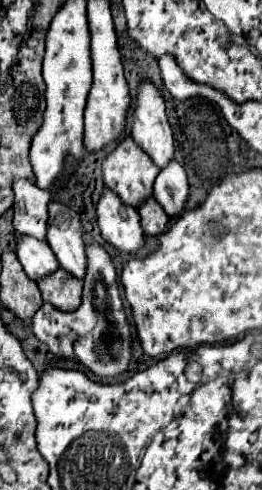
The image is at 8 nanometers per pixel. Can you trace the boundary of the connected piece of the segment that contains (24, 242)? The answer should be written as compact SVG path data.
M20 237L16 255L32 281L40 281L40 277L48 277L48 273L60 269L52 249L34 237Z

